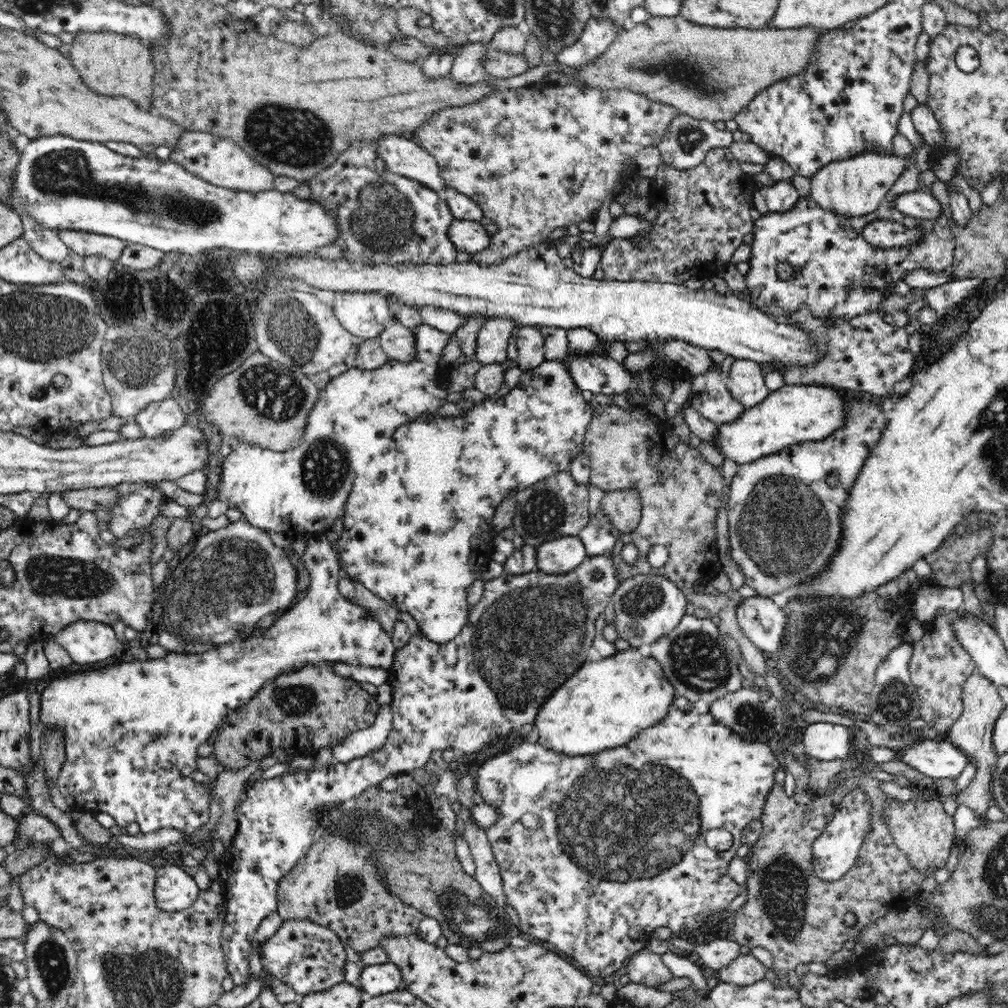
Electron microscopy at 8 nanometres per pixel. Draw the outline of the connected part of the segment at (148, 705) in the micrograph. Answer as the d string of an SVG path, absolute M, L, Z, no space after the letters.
M333 538L331 540L314 540L306 541L304 554L301 556L310 575L310 585L304 594L299 596L297 602L288 610L288 612L279 616L275 624L263 633L256 633L255 630L251 637L245 637L244 640L237 640L233 643L218 645L210 648L208 652L190 653L189 655L178 654L172 651L168 652L166 657L160 659L148 659L144 662L114 662L114 666L108 668L98 668L96 672L76 672L66 674L66 676L54 678L48 682L45 688L40 692L40 708L39 721L42 723L44 730L62 732L64 737L66 760L62 765L57 786L62 796L65 798L68 806L72 810L89 811L106 813L114 818L119 827L125 829L135 829L137 833L152 834L158 832L162 828L176 830L181 832L183 836L190 836L195 831L205 826L210 819L210 803L213 800L213 790L215 789L216 778L213 782L209 782L206 778L199 775L196 769L196 761L200 758L198 747L201 744L211 744L214 732L223 724L227 711L234 711L242 704L248 704L249 700L260 692L263 684L272 678L276 678L286 672L293 670L292 666L296 662L306 660L310 665L327 666L326 662L346 663L350 660L363 660L364 665L373 666L374 668L389 669L393 663L397 648L391 639L391 633L384 631L378 620L375 620L374 614L363 610L361 605L346 600L339 591L338 572L342 568L339 560L339 552L335 548Z

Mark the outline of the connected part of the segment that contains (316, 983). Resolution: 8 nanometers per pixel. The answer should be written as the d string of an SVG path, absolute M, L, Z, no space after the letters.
M310 919L283 921L276 934L259 949L262 951L261 964L264 969L272 973L279 982L291 984L300 996L310 994L310 992L328 990L340 984L344 978L342 970L347 958L343 941L332 929L313 923Z

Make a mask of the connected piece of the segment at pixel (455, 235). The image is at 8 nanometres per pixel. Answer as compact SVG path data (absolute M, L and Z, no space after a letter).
M458 219L452 220L448 226L447 235L448 240L454 243L458 251L464 251L470 255L484 250L492 237L476 221Z

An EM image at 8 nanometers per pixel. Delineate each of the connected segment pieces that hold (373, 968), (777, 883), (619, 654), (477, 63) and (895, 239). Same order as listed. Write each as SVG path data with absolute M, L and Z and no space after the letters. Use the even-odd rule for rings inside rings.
M390 963L365 966L359 975L360 990L370 996L380 996L404 989L404 981L400 978L400 970Z
M782 742L771 744L782 768L794 777L793 795L788 797L784 787L774 782L764 800L759 818L762 833L756 844L751 846L747 863L747 900L734 911L733 935L741 946L748 946L749 949L762 946L770 951L780 980L795 982L794 970L798 964L824 964L832 956L831 953L841 950L842 944L864 930L866 924L889 911L899 912L916 906L923 898L921 887L927 874L912 867L908 858L896 847L883 818L890 797L880 789L880 780L870 774L842 776L830 794L819 796L808 788L806 763L795 758ZM856 786L863 787L873 804L872 832L864 840L856 863L842 878L822 881L813 871L813 844L831 822L844 796ZM847 913L856 916L853 925L846 925L844 916Z
M630 648L617 651L600 662L586 661L586 664L566 680L540 707L533 724L538 728L540 744L552 748L556 752L564 752L568 756L584 756L598 752L602 748L616 748L632 740L640 730L658 724L668 714L675 698L678 697L674 685L664 676L660 663L652 656L643 656L638 649Z
M472 42L457 47L449 74L460 84L476 84L487 76L483 58L490 49L486 42Z
M885 218L872 220L862 228L862 236L875 248L901 248L912 240L920 240L920 229L908 229L904 225Z

